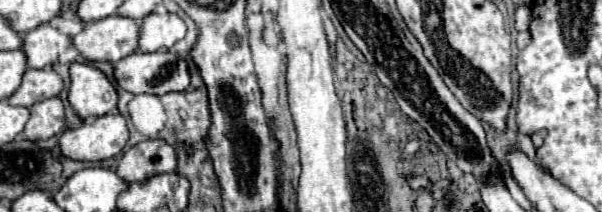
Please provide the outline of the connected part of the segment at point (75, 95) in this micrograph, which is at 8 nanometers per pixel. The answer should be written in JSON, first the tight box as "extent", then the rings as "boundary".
{"extent":[69,63,117,119],"boundary":[[[89,63],[71,65],[69,103],[81,119],[91,119],[113,113],[117,109],[117,89],[103,71]]]}

